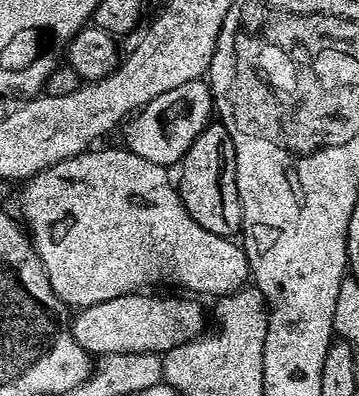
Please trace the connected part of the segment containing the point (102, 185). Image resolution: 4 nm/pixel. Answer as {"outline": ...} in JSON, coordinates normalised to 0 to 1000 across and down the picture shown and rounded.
{"outline":[[[256,371],[195,402],[173,402],[173,412],[150,412],[150,422],[81,447],[75,457],[64,460],[58,475],[67,480],[56,487],[58,543],[53,540],[53,545],[86,596],[89,621],[100,626],[106,654],[139,705],[139,725],[164,760],[175,760],[189,775],[212,770],[214,783],[228,783],[262,765],[295,765],[295,755],[329,755],[343,740],[409,732],[421,710],[471,710],[479,720],[504,720],[513,727],[504,732],[521,735],[526,742],[571,740],[574,747],[591,750],[588,755],[610,755],[635,740],[677,730],[694,717],[691,646],[682,644],[677,626],[649,601],[610,598],[596,593],[596,583],[574,583],[574,573],[563,573],[524,540],[501,500],[499,475],[485,465],[482,439],[476,447],[468,439],[476,434],[460,419],[418,412],[418,402],[396,402],[396,391],[373,391],[373,381],[343,371],[326,371],[326,376],[279,374]]]}

